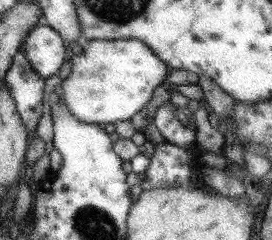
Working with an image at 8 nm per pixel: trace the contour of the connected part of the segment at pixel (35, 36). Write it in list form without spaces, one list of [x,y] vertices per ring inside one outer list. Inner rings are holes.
[[[38,23],[25,37],[24,55],[42,79],[58,73],[64,63],[64,45],[57,30]]]

